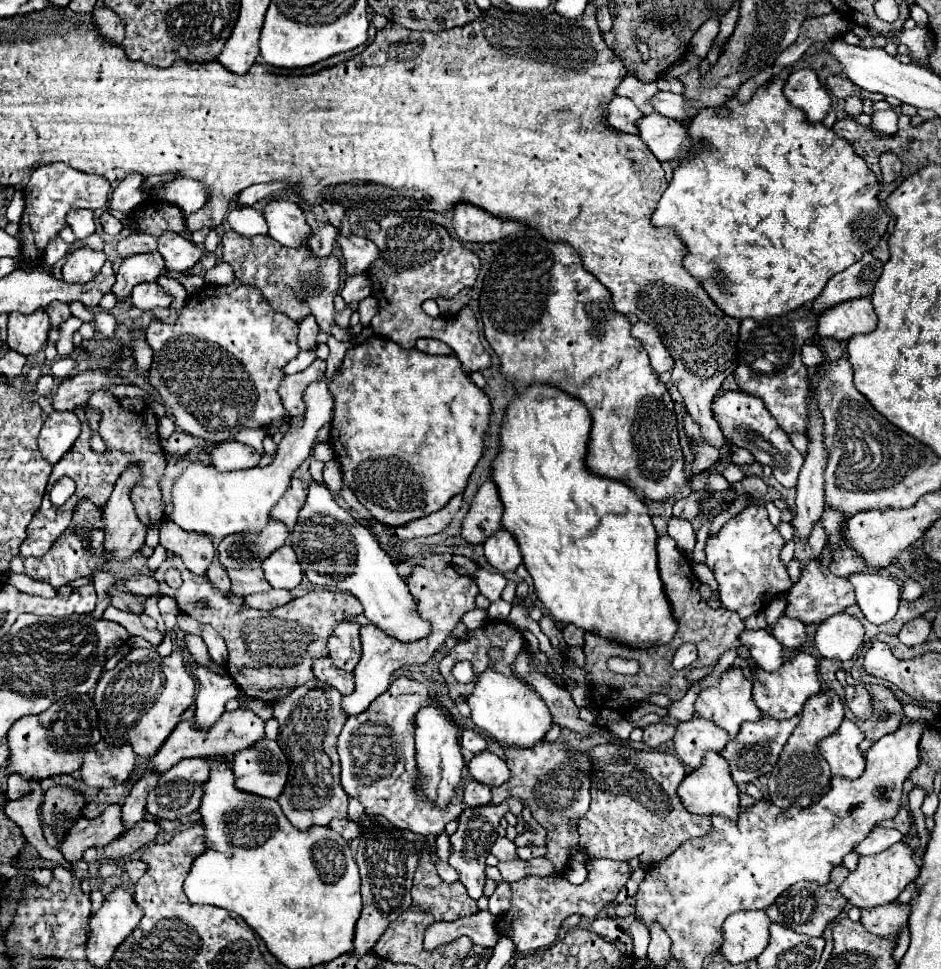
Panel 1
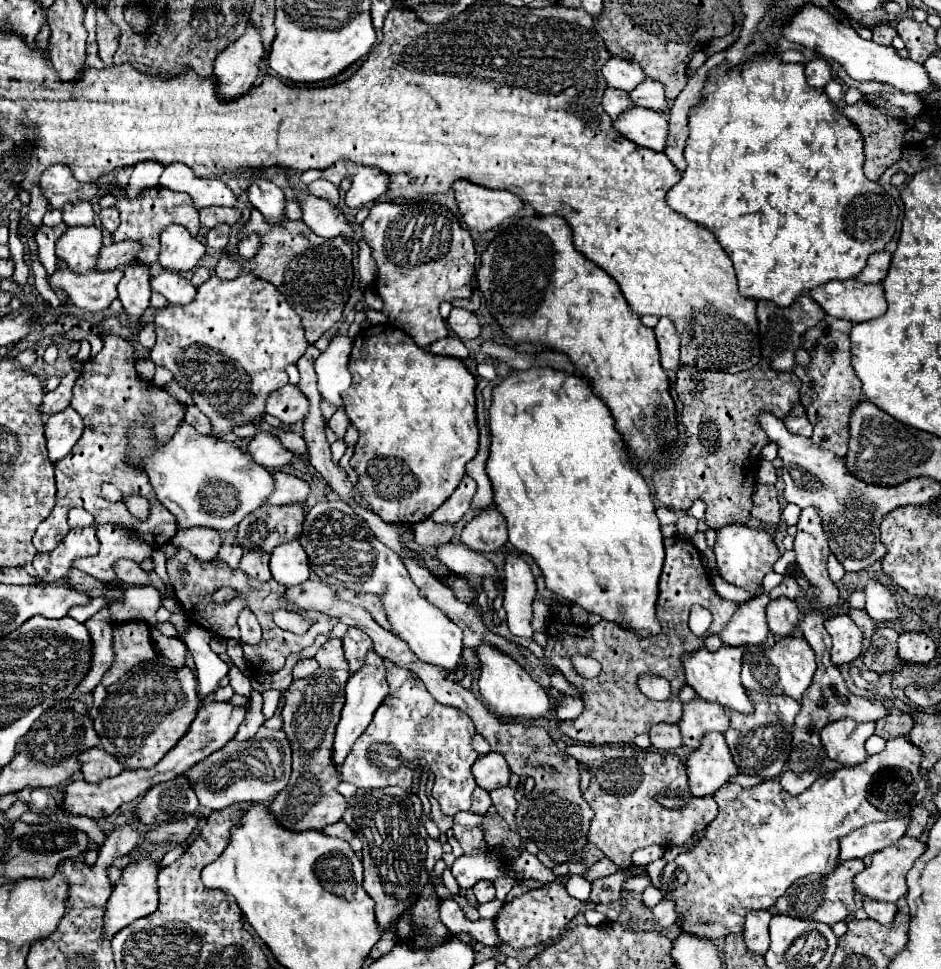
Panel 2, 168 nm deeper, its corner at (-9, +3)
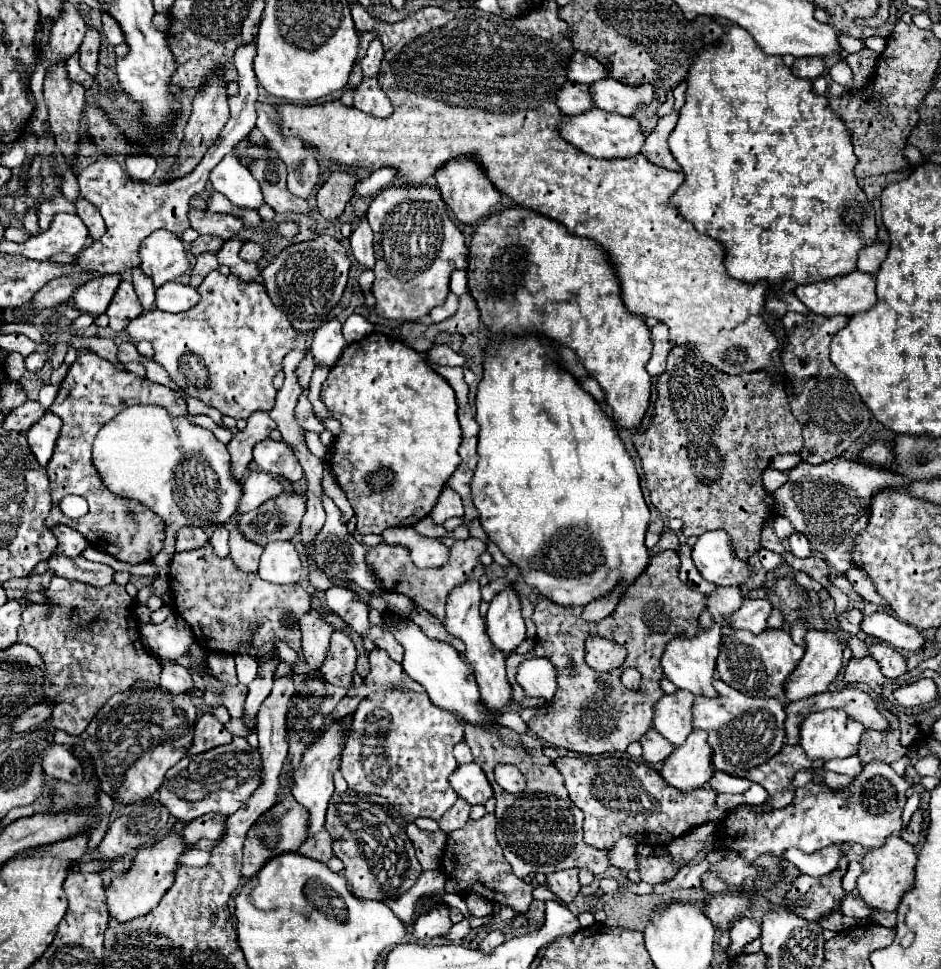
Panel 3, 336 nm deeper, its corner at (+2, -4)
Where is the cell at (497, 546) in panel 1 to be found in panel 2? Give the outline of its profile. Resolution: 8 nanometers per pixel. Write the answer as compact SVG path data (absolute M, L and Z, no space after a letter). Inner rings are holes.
M518 550L506 554L504 560L504 610L508 614L508 628L518 638L534 636L530 628L532 600L536 596L536 582L528 562Z

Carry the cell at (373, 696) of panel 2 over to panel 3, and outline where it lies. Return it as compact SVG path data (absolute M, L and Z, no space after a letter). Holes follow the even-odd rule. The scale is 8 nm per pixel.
M351 715L345 717L345 721L339 721L335 723L333 727L329 727L321 739L305 751L305 755L301 757L301 763L297 765L295 769L295 787L291 789L293 797L297 803L301 803L307 811L309 811L309 823L307 823L307 831L309 831L309 837L317 835L319 831L323 831L323 825L325 825L325 811L327 811L327 803L329 803L329 797L333 795L335 787L333 787L333 773L339 769L339 763L341 763L341 751L343 751L343 735L341 735L341 725L351 725Z

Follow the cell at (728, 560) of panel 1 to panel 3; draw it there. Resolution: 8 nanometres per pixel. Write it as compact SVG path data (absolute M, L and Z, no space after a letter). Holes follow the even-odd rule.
M707 531L693 547L693 563L705 581L715 585L741 585L749 575L749 565L735 559L731 539L725 531Z

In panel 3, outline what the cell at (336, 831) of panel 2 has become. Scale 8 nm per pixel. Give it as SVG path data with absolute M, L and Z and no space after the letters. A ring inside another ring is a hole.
M321 831L319 835L315 837L309 837L301 847L299 847L299 853L309 857L309 859L315 859L315 861L321 861L321 863L327 863L331 857L333 857L333 839L329 837L327 831Z

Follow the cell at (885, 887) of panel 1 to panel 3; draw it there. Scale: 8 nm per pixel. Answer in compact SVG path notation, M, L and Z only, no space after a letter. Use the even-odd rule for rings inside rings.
M891 835L887 843L879 849L867 851L863 857L863 873L857 879L857 891L859 897L873 909L877 911L897 911L901 897L913 889L915 883L915 863L917 863L917 853L915 847L905 843L899 835Z

